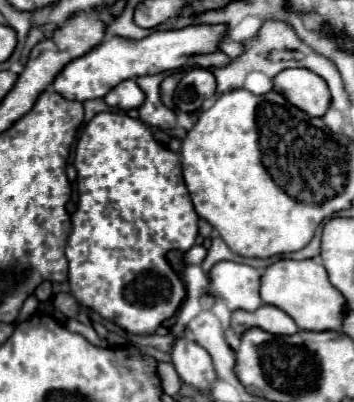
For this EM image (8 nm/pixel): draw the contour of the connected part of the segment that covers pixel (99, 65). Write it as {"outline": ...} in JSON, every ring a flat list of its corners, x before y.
{"outline":[[195,24,181,30,155,30,151,36,131,42,123,38,105,38,95,50,87,52,85,56,69,62,61,74,55,78,53,88,57,94,61,94,65,100,93,100,103,98,115,84,127,78,137,78,145,74,159,74,159,72,171,72,181,66,187,66,189,60,195,54,209,54,217,52,221,38,227,34,225,24]]}

